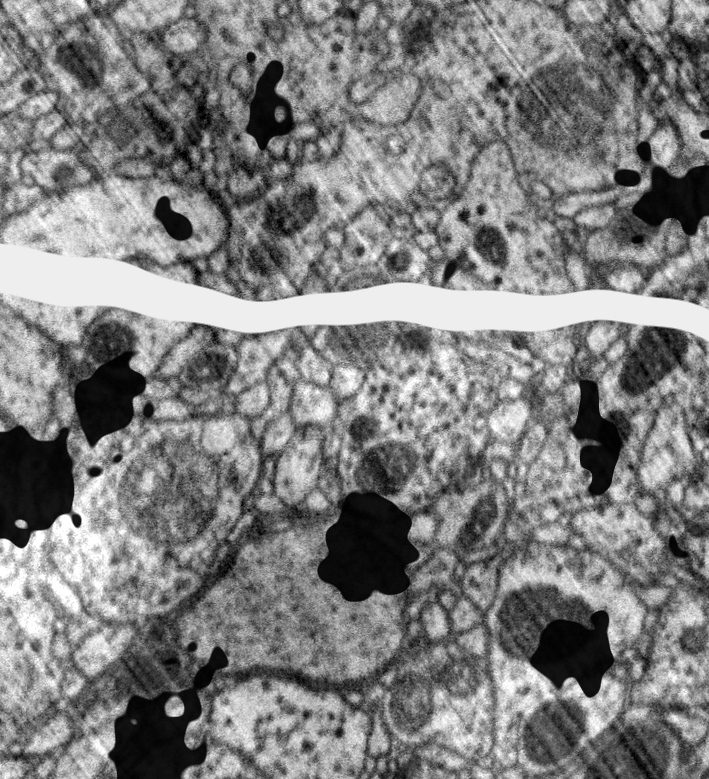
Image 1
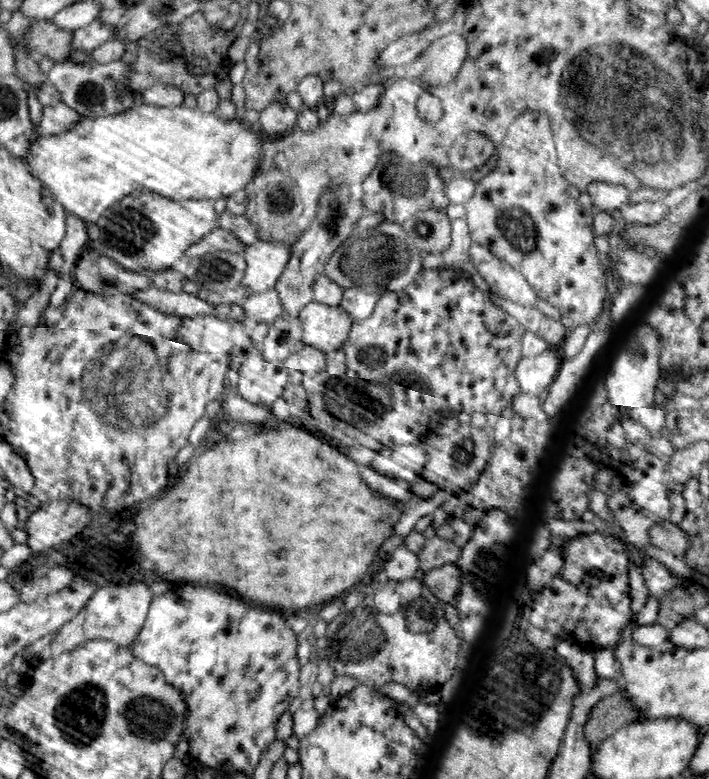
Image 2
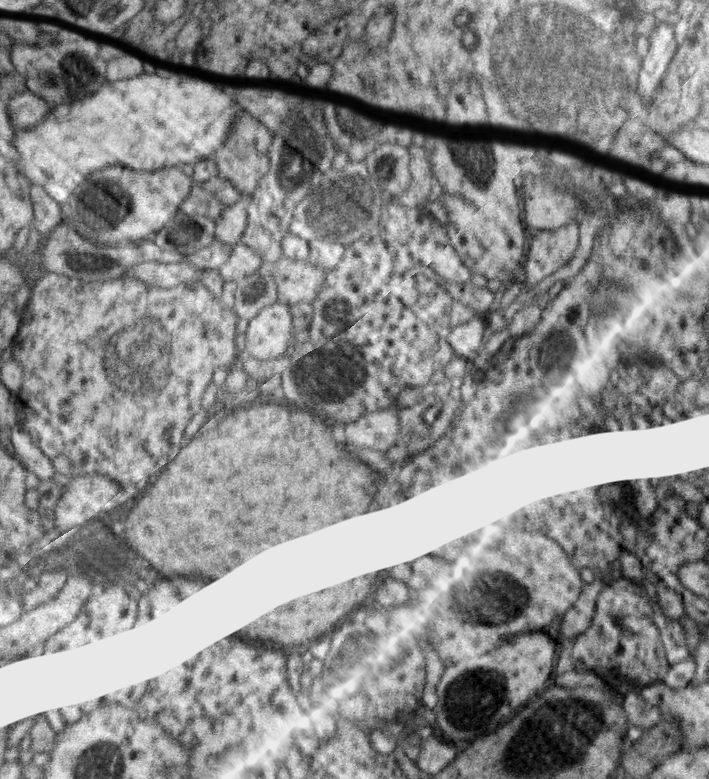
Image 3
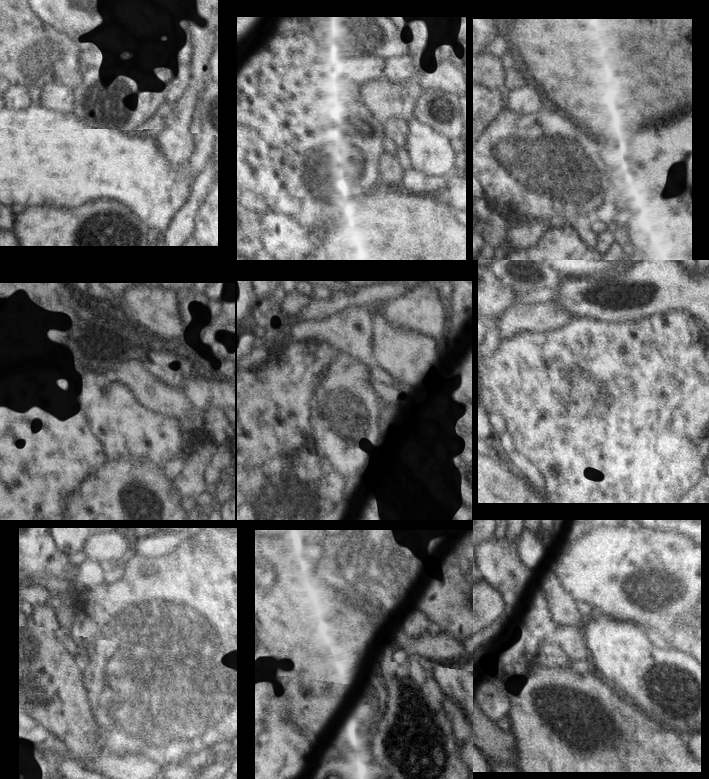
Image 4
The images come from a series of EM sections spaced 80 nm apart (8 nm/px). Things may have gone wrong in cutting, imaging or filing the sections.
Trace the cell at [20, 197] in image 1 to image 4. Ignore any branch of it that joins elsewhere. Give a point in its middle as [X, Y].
[177, 142]

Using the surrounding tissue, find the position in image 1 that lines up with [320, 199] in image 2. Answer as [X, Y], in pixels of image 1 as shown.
[304, 250]

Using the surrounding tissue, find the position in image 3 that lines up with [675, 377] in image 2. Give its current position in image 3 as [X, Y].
[630, 362]

